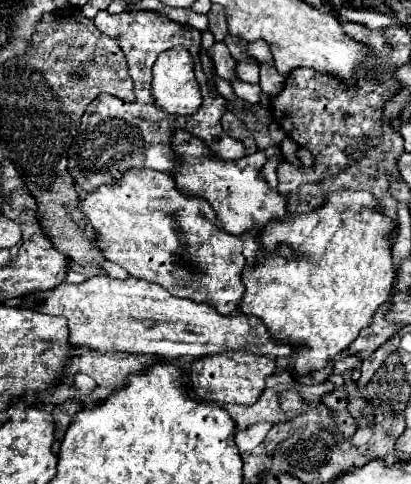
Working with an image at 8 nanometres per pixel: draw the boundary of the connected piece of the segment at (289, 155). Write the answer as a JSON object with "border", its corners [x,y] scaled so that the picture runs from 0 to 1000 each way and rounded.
{"border":[[[693,283],[681,298],[681,306],[693,331],[720,345],[735,343],[732,333],[718,320],[725,300],[708,285]]]}

